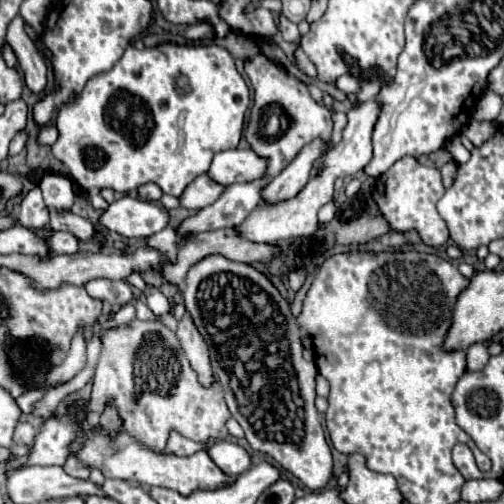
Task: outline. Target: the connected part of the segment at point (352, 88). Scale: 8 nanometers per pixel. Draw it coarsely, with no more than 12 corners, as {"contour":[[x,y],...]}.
{"contour":[[343,75],[337,79],[337,87],[346,94],[358,93],[361,83]]}

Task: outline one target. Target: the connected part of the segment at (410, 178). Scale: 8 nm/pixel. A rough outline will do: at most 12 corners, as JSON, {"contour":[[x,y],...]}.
{"contour":[[403,157],[377,179],[373,199],[393,231],[449,241],[435,209],[439,169]]}

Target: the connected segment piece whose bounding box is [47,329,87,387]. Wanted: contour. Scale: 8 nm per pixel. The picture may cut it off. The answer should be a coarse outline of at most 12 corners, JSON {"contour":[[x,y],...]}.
{"contour":[[79,329],[61,365],[47,375],[47,387],[73,379],[85,367],[85,331]]}

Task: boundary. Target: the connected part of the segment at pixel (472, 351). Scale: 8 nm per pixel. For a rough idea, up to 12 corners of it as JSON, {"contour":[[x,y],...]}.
{"contour":[[471,345],[467,349],[467,369],[481,371],[489,361],[487,345]]}

